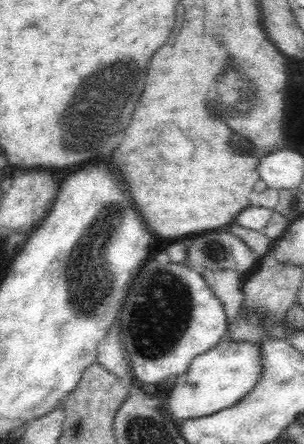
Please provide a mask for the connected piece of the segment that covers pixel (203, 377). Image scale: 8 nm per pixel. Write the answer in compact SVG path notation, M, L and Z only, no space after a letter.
M221 340L205 354L199 354L189 370L187 370L187 384L173 386L167 392L163 412L173 422L185 422L189 418L201 418L209 414L217 414L229 406L241 402L261 380L263 376L263 360L261 360L261 342L247 342L247 340Z

